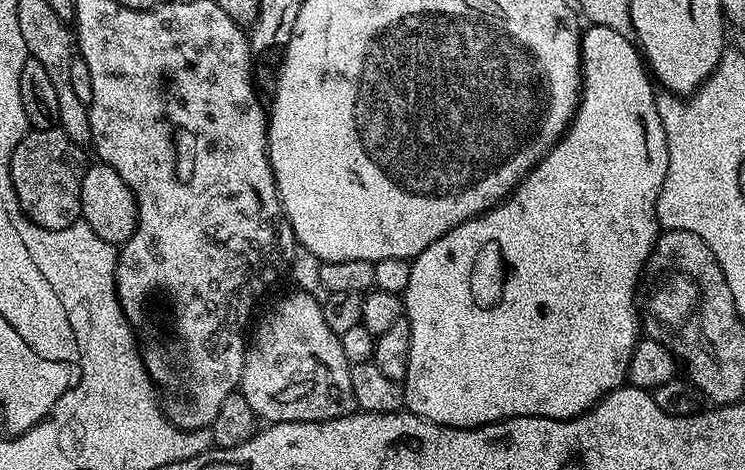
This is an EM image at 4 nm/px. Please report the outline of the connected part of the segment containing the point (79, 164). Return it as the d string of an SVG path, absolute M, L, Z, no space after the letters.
M60 127L30 130L18 142L10 162L12 196L33 224L46 230L62 230L81 219L82 178L86 167L85 149L70 142Z

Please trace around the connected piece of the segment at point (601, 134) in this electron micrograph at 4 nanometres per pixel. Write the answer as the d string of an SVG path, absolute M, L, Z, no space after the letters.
M594 24L583 29L580 38L580 54L582 57L580 103L577 104L576 112L572 115L572 123L569 124L568 129L565 130L559 142L524 175L523 180L521 180L516 189L509 194L507 200L497 204L496 207L491 208L489 212L483 212L482 215L476 216L472 220L467 220L458 226L454 226L454 230L450 230L446 234L442 234L442 238L430 242L430 246L426 246L426 250L422 250L411 261L410 286L406 286L406 290L402 294L406 319L410 322L410 366L408 367L406 378L402 383L404 385L404 408L416 416L421 416L430 422L441 424L447 428L480 428L484 424L495 424L498 420L509 420L515 416L541 416L542 418L554 418L555 420L573 420L575 416L582 415L582 413L587 412L589 408L595 408L597 402L599 402L602 397L610 394L615 388L621 387L621 385L627 381L632 351L642 332L642 320L638 315L638 308L636 312L636 283L638 283L639 280L641 283L642 273L645 271L648 257L651 256L652 249L656 247L656 238L658 235L656 199L658 198L660 187L664 181L664 171L668 169L668 143L666 142L666 134L662 126L662 118L656 109L657 93L655 91L652 92L654 84L650 79L649 73L646 71L645 61L638 51L637 45L633 43L625 33L619 32L618 30L610 30L610 26Z

